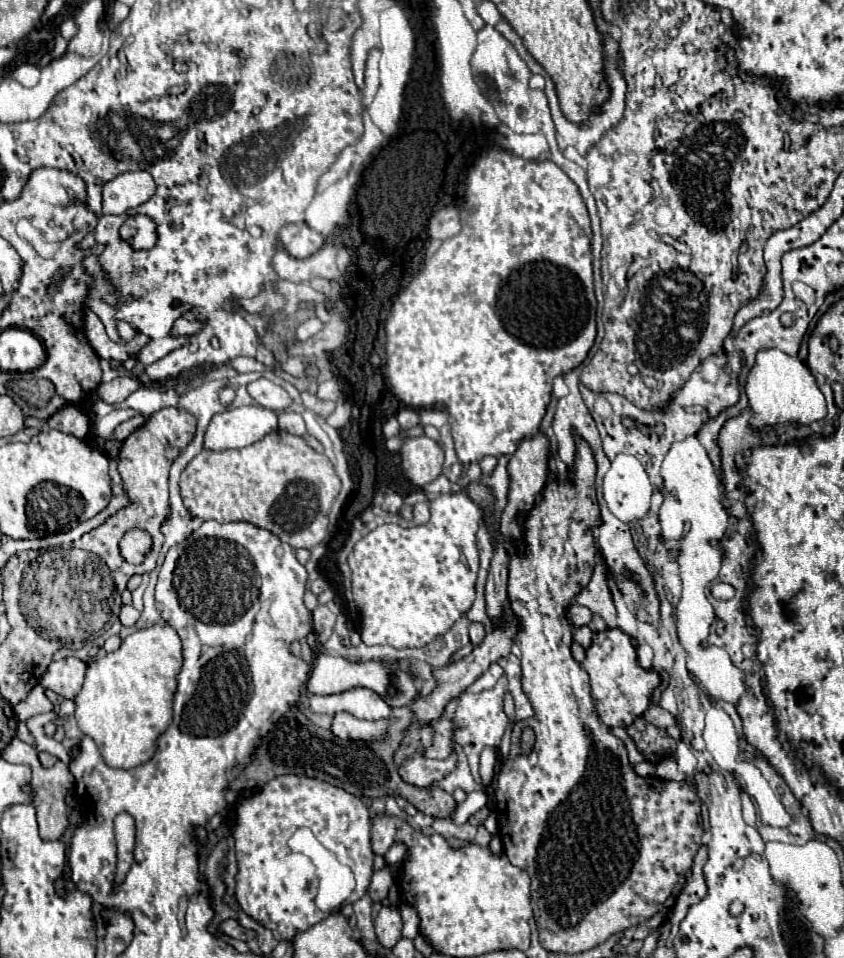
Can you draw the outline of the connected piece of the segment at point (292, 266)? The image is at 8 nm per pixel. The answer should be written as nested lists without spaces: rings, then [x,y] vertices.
[[[325,245],[305,259],[289,257],[285,249],[279,249],[273,257],[273,267],[279,277],[301,283],[311,281],[315,277],[341,277],[335,261],[337,261],[337,247],[333,245]]]

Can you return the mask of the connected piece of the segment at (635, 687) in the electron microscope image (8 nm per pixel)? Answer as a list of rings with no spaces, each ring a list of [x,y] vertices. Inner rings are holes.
[[[605,629],[593,637],[593,645],[587,649],[583,669],[589,675],[599,719],[607,727],[629,727],[639,715],[645,713],[649,707],[651,691],[659,685],[659,675],[639,667],[631,637],[619,629]]]

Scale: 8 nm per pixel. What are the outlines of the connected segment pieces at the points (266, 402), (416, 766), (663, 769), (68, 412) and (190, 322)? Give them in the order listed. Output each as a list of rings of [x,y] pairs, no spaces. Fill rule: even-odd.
[[[261,377],[255,383],[247,385],[247,389],[249,389],[249,395],[261,407],[267,407],[267,409],[273,409],[273,411],[281,411],[291,403],[291,397],[287,395],[287,391],[279,385],[275,385],[275,383],[271,383],[265,377]]]
[[[415,753],[413,759],[399,767],[399,775],[405,783],[411,783],[415,787],[431,787],[433,781],[441,781],[445,775],[449,775],[455,769],[455,765],[457,765],[455,753],[443,761],[427,759],[421,753]]]
[[[665,759],[663,763],[659,763],[655,775],[661,777],[661,779],[673,779],[673,781],[683,781],[685,779],[685,773],[679,771],[675,759]]]
[[[65,405],[53,417],[49,417],[47,425],[51,429],[61,429],[63,433],[69,433],[69,435],[81,437],[81,439],[85,439],[89,433],[89,417],[77,405]]]
[[[179,317],[173,325],[173,335],[195,335],[201,331],[201,321]]]

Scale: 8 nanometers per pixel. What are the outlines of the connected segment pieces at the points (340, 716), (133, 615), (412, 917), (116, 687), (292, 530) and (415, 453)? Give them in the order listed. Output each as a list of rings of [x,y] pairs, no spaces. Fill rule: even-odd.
[[[335,713],[333,723],[331,723],[331,731],[339,739],[371,741],[371,739],[385,737],[387,721],[385,719],[383,721],[363,721],[363,719],[349,715],[349,713]]]
[[[123,605],[123,607],[121,607],[121,613],[119,613],[119,619],[121,619],[121,623],[123,623],[125,627],[135,625],[135,621],[139,619],[139,611],[137,611],[135,607],[131,607],[131,605]]]
[[[403,905],[403,937],[415,939],[419,933],[419,917],[413,907]]]
[[[167,623],[127,635],[117,651],[87,665],[85,683],[75,697],[75,719],[79,729],[95,741],[109,767],[133,769],[153,757],[157,739],[173,717],[173,693],[181,665],[181,639]]]
[[[273,431],[261,441],[245,449],[209,451],[203,449],[181,475],[181,497],[185,507],[193,517],[215,519],[219,523],[227,521],[249,521],[261,529],[269,529],[281,541],[289,543],[293,549],[315,547],[327,537],[327,513],[341,489],[341,481],[331,465],[331,461],[307,445],[303,437],[295,437],[287,431]]]
[[[425,435],[403,441],[399,453],[407,479],[417,487],[431,483],[443,471],[443,449]]]

